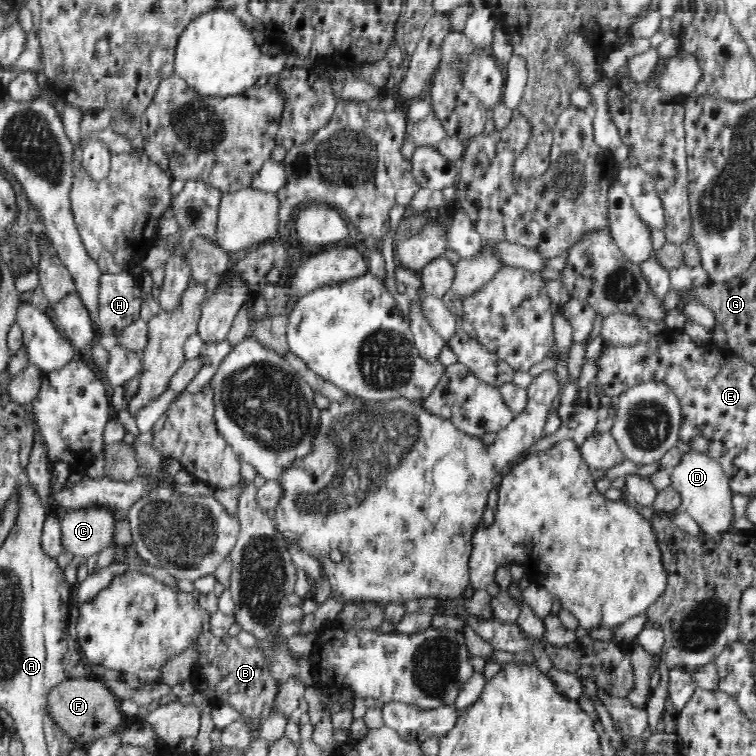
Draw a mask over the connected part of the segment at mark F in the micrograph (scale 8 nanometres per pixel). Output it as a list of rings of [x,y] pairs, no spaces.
[[[93,677],[84,680],[69,679],[60,682],[49,692],[46,710],[60,729],[80,746],[83,742],[94,743],[106,735],[126,732],[135,719],[120,711],[119,701],[102,680]]]

